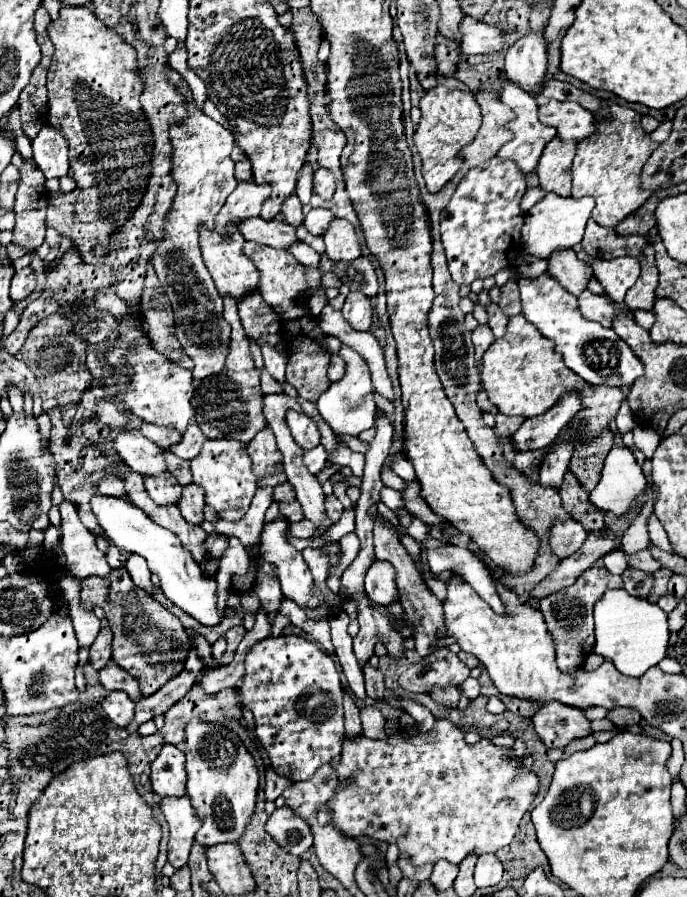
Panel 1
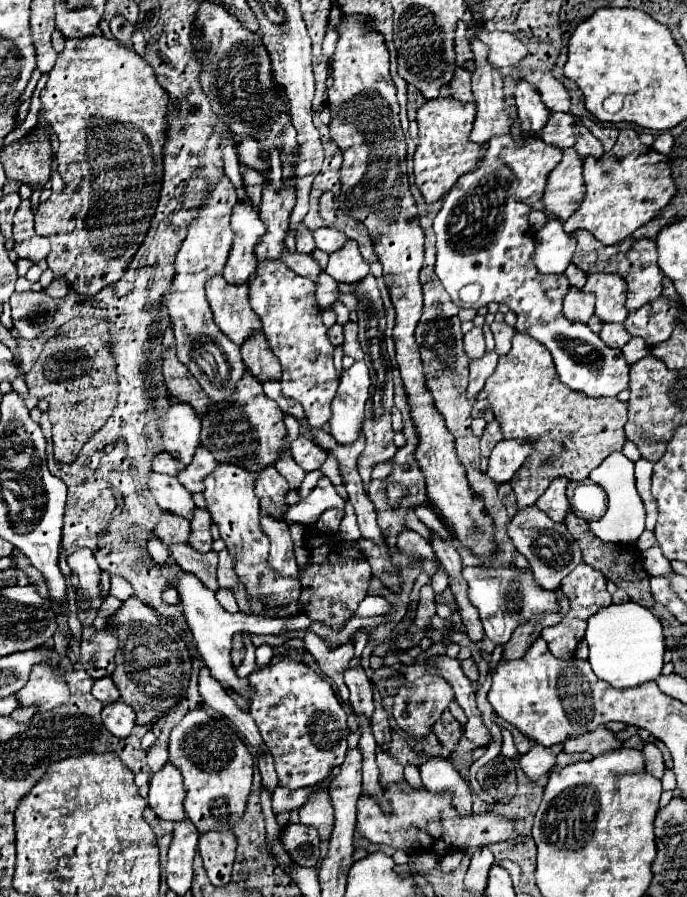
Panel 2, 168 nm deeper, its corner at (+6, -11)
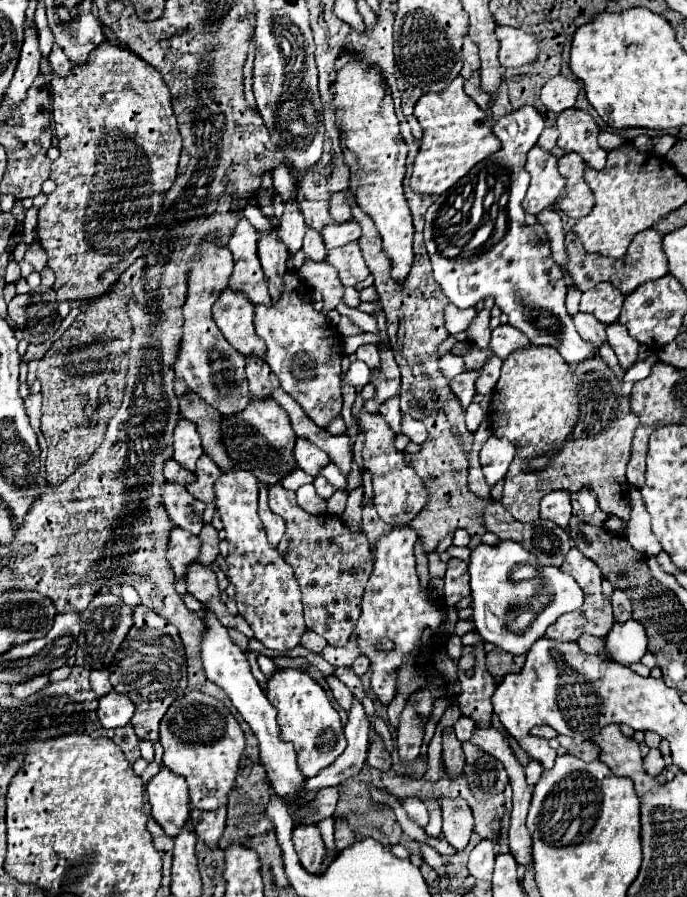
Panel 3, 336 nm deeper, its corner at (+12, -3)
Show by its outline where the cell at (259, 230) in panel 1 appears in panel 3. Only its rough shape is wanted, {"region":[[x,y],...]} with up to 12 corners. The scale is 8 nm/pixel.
{"region":[[306,260],[296,274],[324,296],[326,310],[342,300],[344,286],[328,262]]}

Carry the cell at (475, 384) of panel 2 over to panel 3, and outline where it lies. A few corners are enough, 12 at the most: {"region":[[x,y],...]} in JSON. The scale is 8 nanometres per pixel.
{"region":[[478,370],[462,372],[450,380],[454,396],[466,410],[472,402],[480,376]]}

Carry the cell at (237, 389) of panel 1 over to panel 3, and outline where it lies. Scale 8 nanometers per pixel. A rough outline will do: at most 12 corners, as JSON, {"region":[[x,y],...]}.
{"region":[[272,398],[224,418],[236,466],[264,484],[292,470],[296,434]]}

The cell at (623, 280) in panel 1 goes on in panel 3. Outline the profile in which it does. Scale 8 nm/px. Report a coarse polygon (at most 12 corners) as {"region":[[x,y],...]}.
{"region":[[602,282],[582,294],[580,312],[618,320],[622,292]]}

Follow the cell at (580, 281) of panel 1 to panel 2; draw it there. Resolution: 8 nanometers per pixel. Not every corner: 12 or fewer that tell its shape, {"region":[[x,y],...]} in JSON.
{"region":[[570,286],[564,314],[588,322],[594,312],[594,294]]}

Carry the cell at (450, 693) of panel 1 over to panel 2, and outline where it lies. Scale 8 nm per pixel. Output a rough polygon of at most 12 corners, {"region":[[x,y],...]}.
{"region":[[448,710],[432,730],[448,752],[456,750],[462,730]]}

